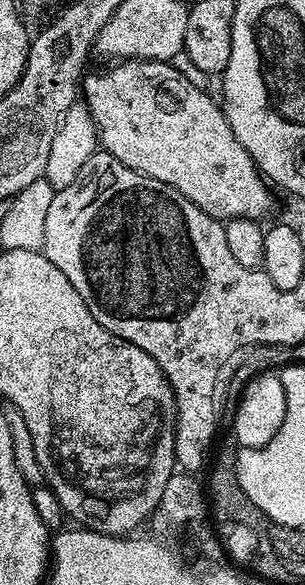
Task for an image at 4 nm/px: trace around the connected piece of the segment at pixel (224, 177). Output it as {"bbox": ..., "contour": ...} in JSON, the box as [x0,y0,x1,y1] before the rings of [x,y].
{"bbox":[81,61,271,220],"contour":[[[120,61],[100,74],[88,73],[81,83],[81,94],[91,111],[95,127],[99,130],[102,149],[113,155],[121,164],[133,168],[150,178],[177,188],[201,212],[210,218],[254,218],[263,220],[271,210],[271,194],[268,183],[258,166],[241,148],[233,128],[229,128],[222,105],[212,95],[201,92],[197,84],[189,84],[185,76],[170,61]]]}

